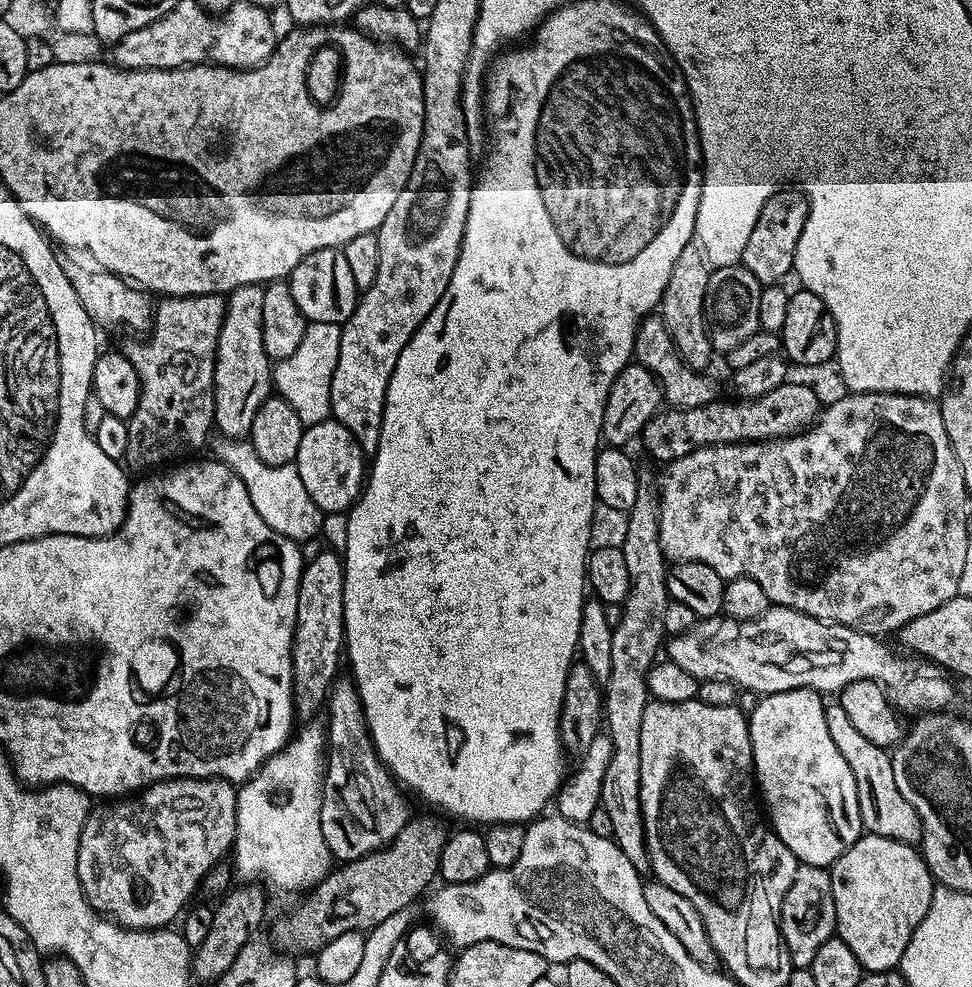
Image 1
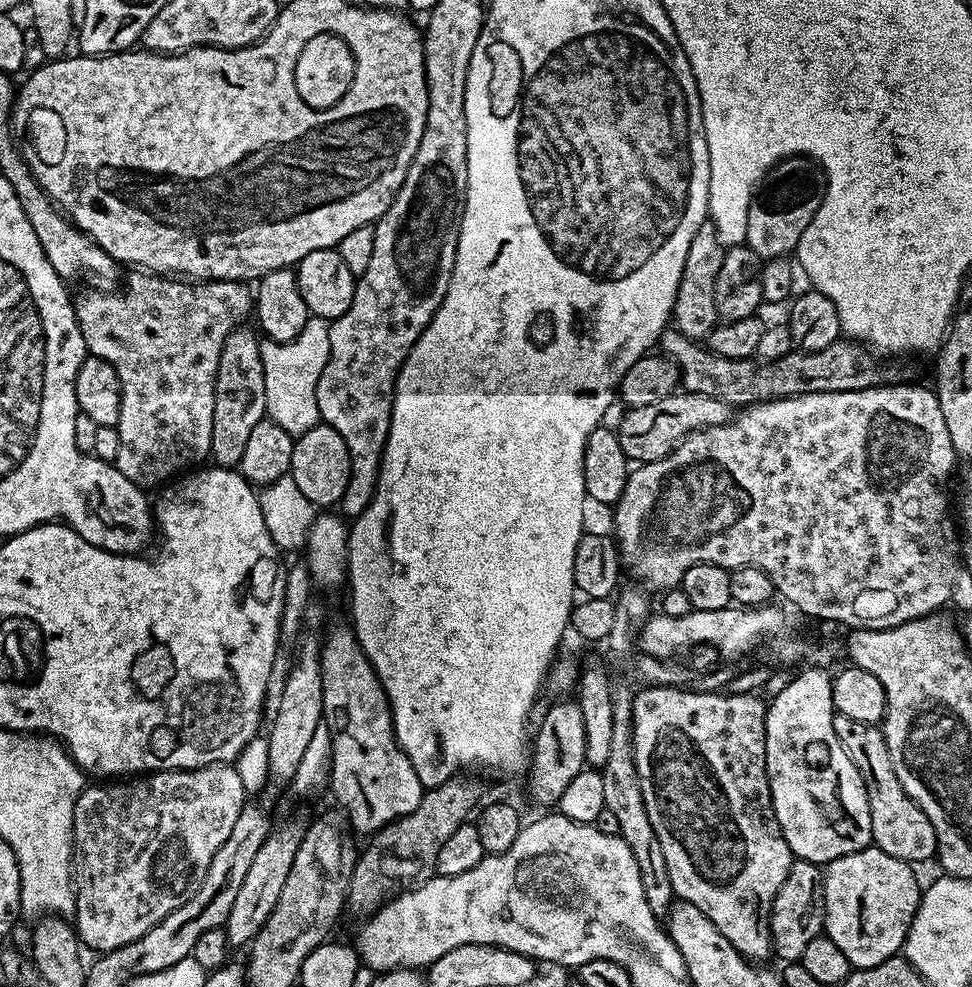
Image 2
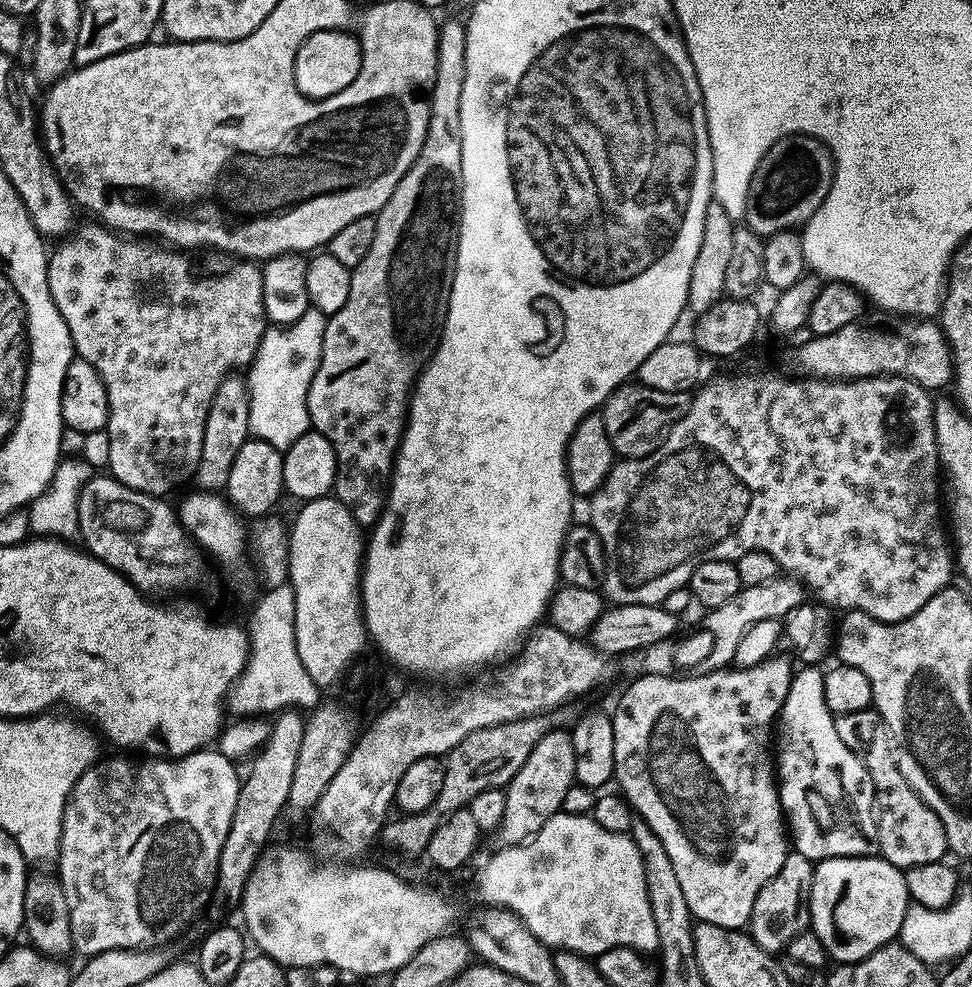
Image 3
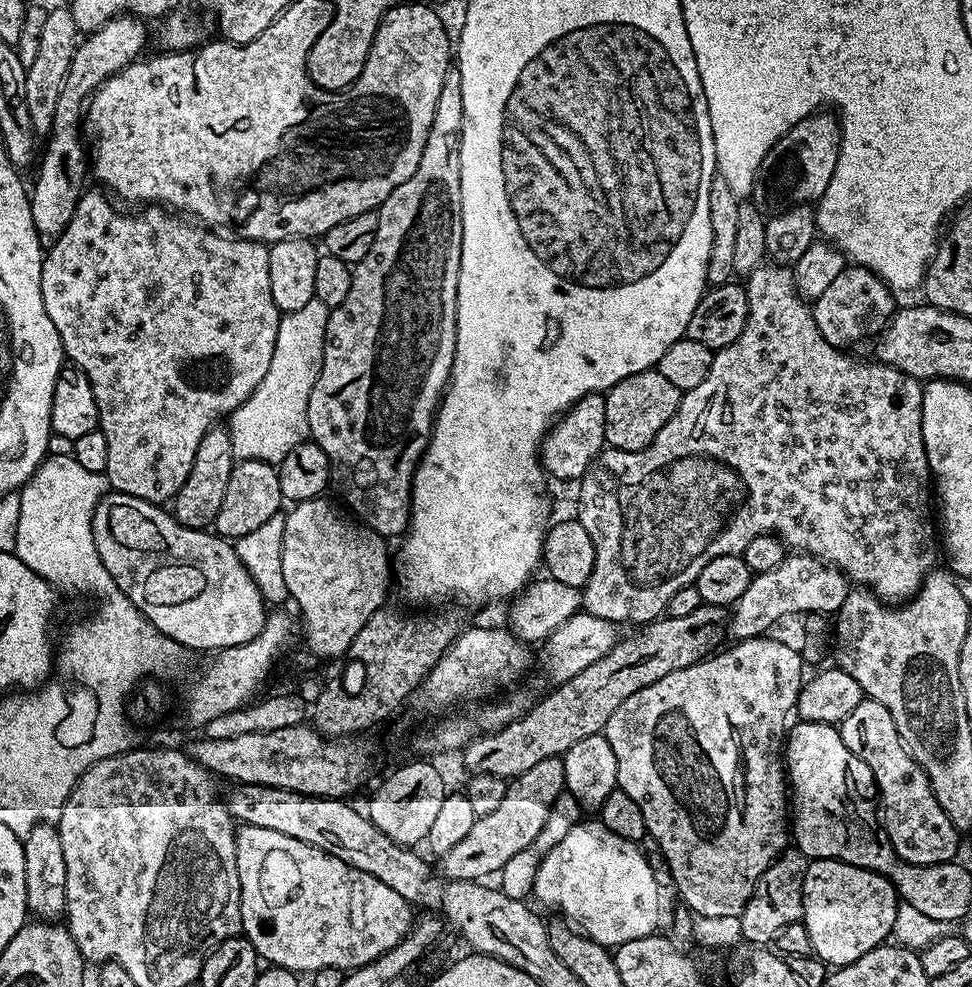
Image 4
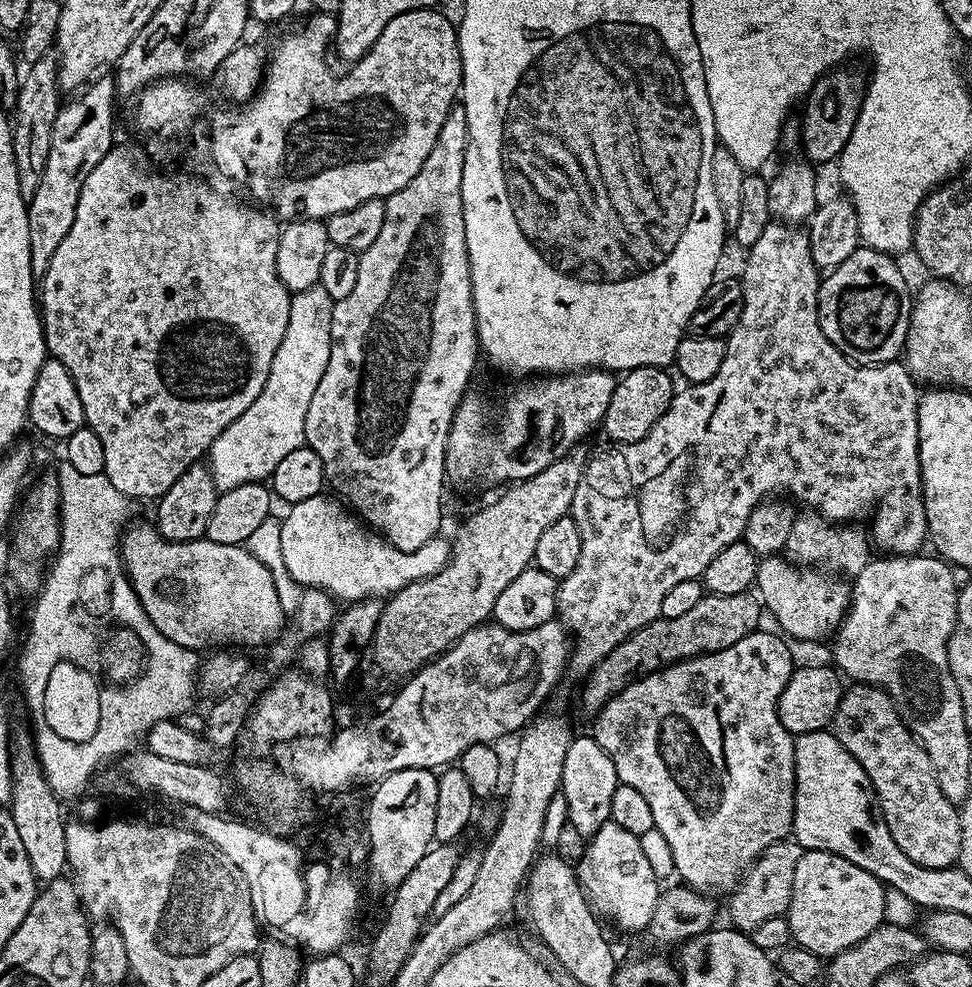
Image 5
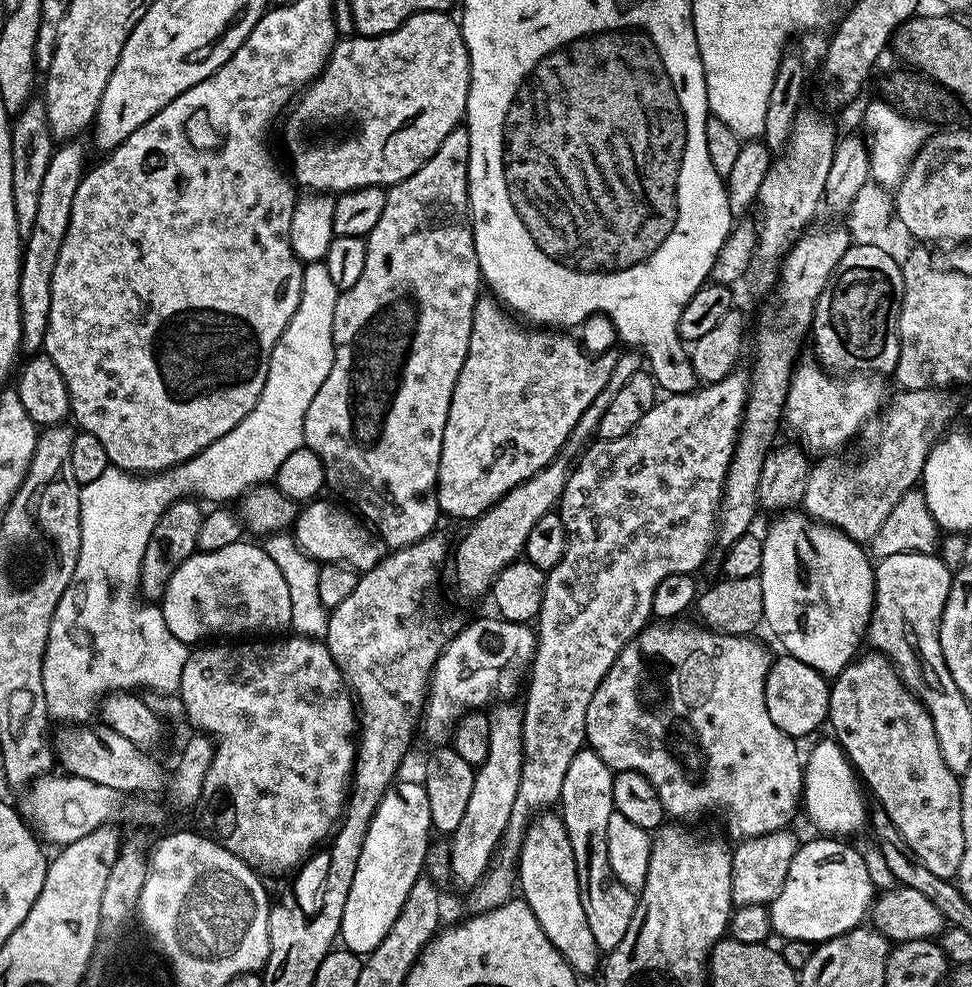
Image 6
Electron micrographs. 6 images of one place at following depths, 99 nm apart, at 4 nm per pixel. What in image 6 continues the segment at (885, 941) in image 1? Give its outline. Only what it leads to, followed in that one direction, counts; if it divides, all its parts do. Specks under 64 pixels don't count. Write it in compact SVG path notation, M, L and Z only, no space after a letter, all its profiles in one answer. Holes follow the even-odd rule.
M816 838L801 843L794 854L794 862L790 862L790 870L786 874L786 882L782 890L772 900L772 931L778 937L787 940L805 940L815 946L836 935L846 934L850 930L861 927L869 915L874 903L874 889L870 882L864 853L860 848L851 848L848 842L840 838Z

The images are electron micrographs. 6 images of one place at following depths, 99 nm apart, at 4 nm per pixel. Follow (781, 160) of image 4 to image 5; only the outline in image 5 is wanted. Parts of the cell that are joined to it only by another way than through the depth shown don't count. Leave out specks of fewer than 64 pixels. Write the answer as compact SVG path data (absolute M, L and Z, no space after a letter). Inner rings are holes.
M837 66L824 73L818 82L814 82L802 104L804 116L799 117L802 152L809 161L820 165L827 160L835 161L839 157L846 142L850 142L850 134L854 134L865 91L865 77L851 72L848 66Z

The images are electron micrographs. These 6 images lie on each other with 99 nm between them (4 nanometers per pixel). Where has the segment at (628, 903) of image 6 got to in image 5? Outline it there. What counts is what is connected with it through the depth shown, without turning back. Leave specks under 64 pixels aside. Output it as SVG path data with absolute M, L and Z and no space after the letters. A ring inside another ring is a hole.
M577 735L572 741L570 750L566 750L566 763L562 765L562 782L560 792L566 798L568 806L568 823L584 838L591 838L604 824L612 819L610 802L614 802L614 790L618 781L614 762L602 746L598 746L595 735Z

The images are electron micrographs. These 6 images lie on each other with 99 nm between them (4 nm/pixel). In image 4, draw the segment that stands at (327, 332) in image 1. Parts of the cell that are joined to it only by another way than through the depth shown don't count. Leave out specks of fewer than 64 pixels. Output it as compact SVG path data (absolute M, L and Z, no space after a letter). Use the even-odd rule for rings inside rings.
M314 299L298 310L281 315L278 342L274 346L274 358L270 358L266 378L258 382L254 394L250 394L250 398L235 408L226 420L237 461L261 460L279 465L294 446L309 439L310 390L314 390L314 382L318 382L318 374L322 370L329 311L321 300Z

